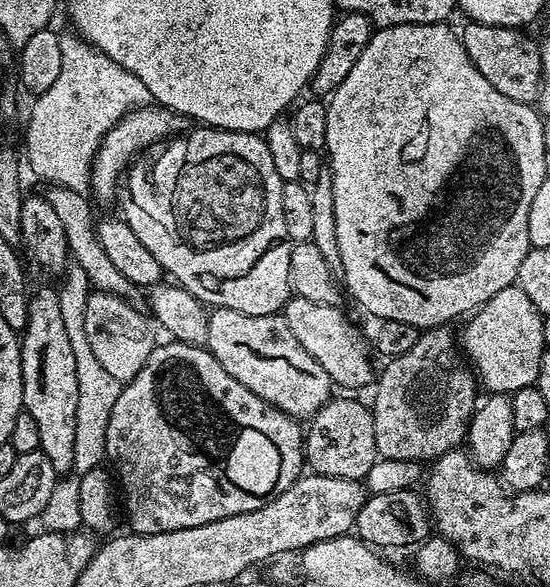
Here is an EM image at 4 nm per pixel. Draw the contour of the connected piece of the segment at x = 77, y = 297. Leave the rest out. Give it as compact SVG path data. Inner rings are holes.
M65 262L62 277L56 295L62 308L62 325L66 327L66 336L70 336L70 348L74 348L74 364L78 368L78 414L74 416L74 436L77 440L88 438L87 465L96 468L105 461L106 424L110 424L110 408L114 408L114 400L118 400L122 383L102 368L86 341L86 300L94 287L88 282L86 272L82 272L82 264Z

